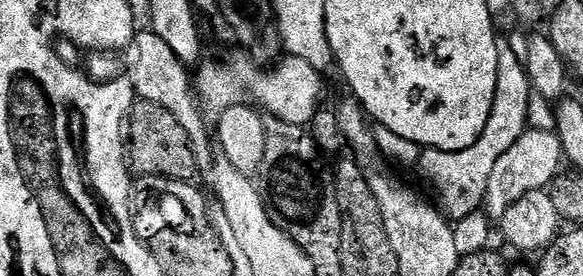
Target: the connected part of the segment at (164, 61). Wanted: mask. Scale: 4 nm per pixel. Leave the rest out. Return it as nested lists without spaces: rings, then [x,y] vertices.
[[[152,31],[136,34],[136,49],[137,62],[133,65],[131,80],[138,98],[143,101],[154,101],[156,105],[171,111],[171,115],[175,115],[175,119],[183,123],[187,135],[193,140],[193,149],[197,152],[198,162],[205,163],[205,160],[208,162],[211,133],[210,130],[209,133],[205,130],[205,117],[197,110],[197,101],[193,98],[192,87],[189,86],[190,70],[177,58],[175,51],[171,51],[171,47],[167,47],[167,43],[163,43],[163,39],[159,39],[159,35],[155,35]]]

